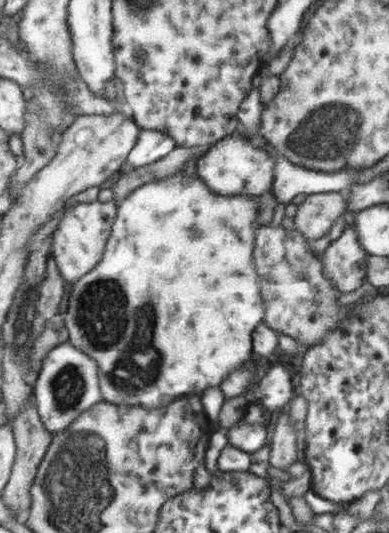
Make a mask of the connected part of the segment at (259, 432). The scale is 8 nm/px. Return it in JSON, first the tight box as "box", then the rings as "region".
{"box":[227,418,269,454],"region":[[[244,418],[233,427],[229,427],[227,435],[232,446],[241,451],[247,451],[249,454],[255,454],[263,449],[269,439],[267,424],[246,423]]]}

